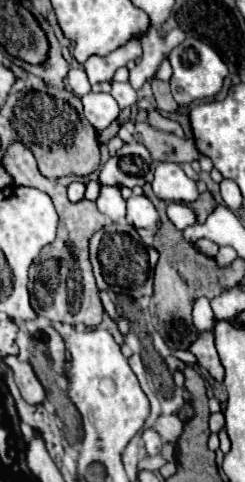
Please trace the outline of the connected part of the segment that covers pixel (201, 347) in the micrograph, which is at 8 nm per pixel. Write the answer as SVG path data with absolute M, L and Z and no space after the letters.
M212 331L208 333L202 333L194 343L192 347L188 347L188 351L198 359L198 363L202 367L206 367L210 371L210 375L216 379L216 381L222 381L224 379L224 367L220 365L220 359L218 359L218 351L214 347L214 335Z

